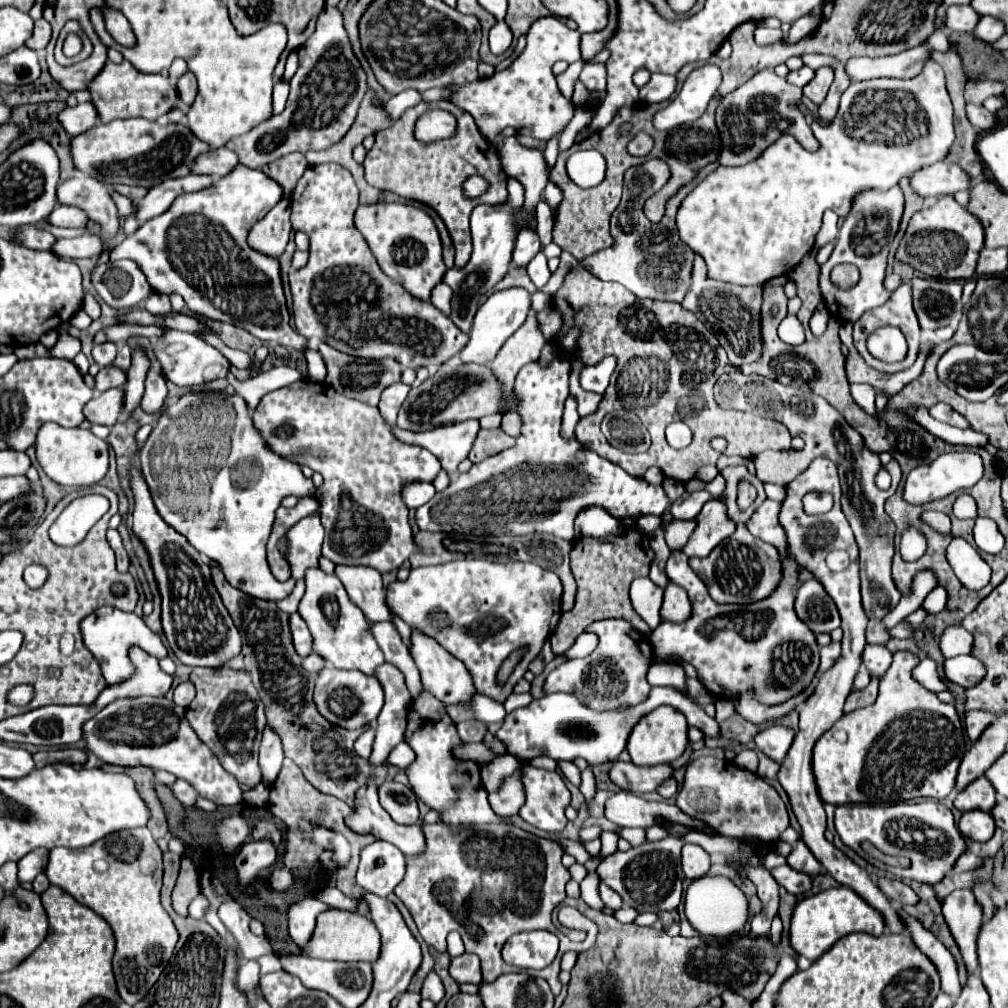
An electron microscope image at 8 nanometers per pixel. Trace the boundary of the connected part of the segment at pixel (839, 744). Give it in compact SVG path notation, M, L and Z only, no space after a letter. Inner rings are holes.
M899 650L893 656L893 664L883 674L879 684L879 696L875 704L857 708L849 714L843 714L837 724L831 726L813 748L813 776L817 784L819 798L825 804L899 804L911 798L937 798L943 800L955 788L957 768L965 754L965 734L959 714L953 704L941 702L933 692L925 690L915 678L913 668L919 664L919 658L907 650ZM875 742L897 742L891 750L885 746L875 754Z

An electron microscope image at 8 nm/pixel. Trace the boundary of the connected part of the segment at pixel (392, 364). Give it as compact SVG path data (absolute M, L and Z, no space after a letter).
M319 344L319 354L323 356L325 364L327 364L327 384L331 384L337 392L343 392L345 396L351 396L355 400L361 400L361 402L367 402L367 404L377 404L379 402L379 396L381 392L399 382L401 380L401 364L391 360L391 358L383 358L379 362L361 362L359 358L355 356L349 356L349 354L343 354L327 344Z

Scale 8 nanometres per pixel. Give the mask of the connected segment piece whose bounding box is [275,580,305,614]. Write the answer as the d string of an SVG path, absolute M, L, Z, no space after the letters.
M299 580L297 584L295 584L295 588L293 588L293 592L287 596L287 598L283 598L283 600L277 600L275 604L281 608L281 610L285 610L285 612L295 612L297 610L297 604L301 602L301 598L303 598L303 592L305 592L305 580Z

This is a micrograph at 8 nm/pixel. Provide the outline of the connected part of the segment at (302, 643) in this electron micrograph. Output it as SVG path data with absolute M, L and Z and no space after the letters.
M295 612L291 614L291 634L293 634L293 644L295 644L295 650L299 652L299 656L309 656L313 652L313 638L311 638L311 632L305 624L305 620Z

